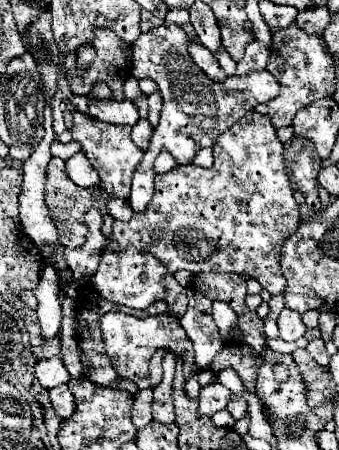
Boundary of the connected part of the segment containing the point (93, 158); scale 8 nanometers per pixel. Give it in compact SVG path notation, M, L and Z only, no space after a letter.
M74 112L74 126L72 126L72 140L82 144L82 152L94 166L94 170L100 176L98 188L112 194L112 198L128 198L130 194L130 182L136 166L140 164L144 152L132 142L130 138L130 126L114 126L104 124L100 120L94 120L90 116L84 116L80 112Z

